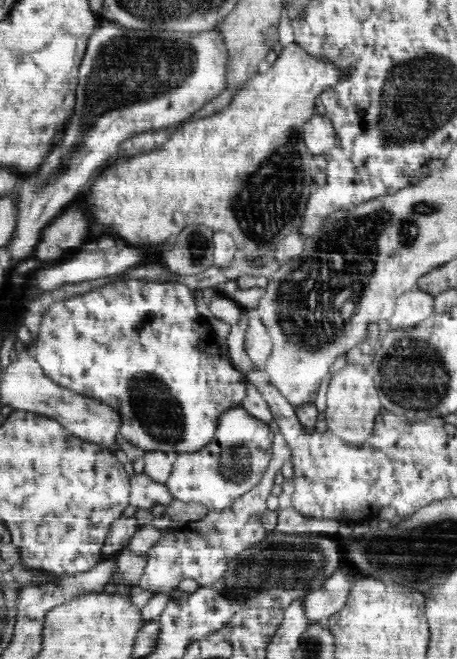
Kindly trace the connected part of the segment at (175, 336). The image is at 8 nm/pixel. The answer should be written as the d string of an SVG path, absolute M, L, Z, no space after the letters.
M128 279L111 281L90 292L72 296L72 300L64 299L52 303L41 317L34 357L42 367L43 373L57 385L73 390L75 393L100 399L114 406L122 414L120 433L133 445L146 451L164 451L172 457L184 451L198 450L206 442L210 442L215 433L217 418L222 411L240 405L246 394L244 374L231 365L227 355L222 353L216 332L211 329L207 319L198 313L191 290L183 283L153 282L145 279Z

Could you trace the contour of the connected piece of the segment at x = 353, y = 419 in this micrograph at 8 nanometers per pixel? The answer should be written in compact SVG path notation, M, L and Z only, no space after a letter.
M360 363L346 364L336 376L328 379L324 387L327 390L325 421L328 430L348 441L350 445L361 445L370 436L375 418L382 410L382 403L370 369Z

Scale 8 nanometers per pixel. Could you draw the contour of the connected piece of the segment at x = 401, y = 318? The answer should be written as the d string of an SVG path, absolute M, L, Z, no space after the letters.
M418 288L410 289L397 298L395 312L390 318L391 329L410 326L428 318L434 312L434 297Z

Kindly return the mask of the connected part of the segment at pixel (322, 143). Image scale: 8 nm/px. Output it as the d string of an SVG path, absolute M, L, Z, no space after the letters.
M314 115L303 128L303 141L314 157L326 156L336 144L336 129L327 115Z

